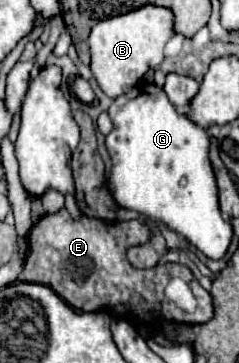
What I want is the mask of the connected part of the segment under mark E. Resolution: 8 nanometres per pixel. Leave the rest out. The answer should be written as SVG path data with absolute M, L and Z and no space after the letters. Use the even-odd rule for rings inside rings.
M61 209L57 213L41 217L33 225L29 233L31 253L25 261L19 281L43 283L51 287L63 301L67 301L77 311L107 309L113 317L127 319L131 323L153 321L159 315L177 323L207 323L213 317L211 295L199 285L187 265L165 263L151 269L135 269L127 261L129 247L145 245L149 241L151 229L137 219L119 223L109 223L85 215L73 219L67 209ZM173 277L181 277L189 283L197 299L197 309L193 313L183 311L171 299L167 299L165 287Z

